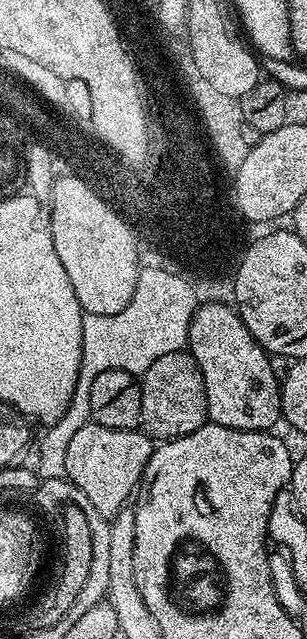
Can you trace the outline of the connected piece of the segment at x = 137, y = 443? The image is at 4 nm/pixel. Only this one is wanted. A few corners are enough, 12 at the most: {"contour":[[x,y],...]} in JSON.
{"contour":[[76,429],[66,478],[109,521],[139,490],[155,440]]}

